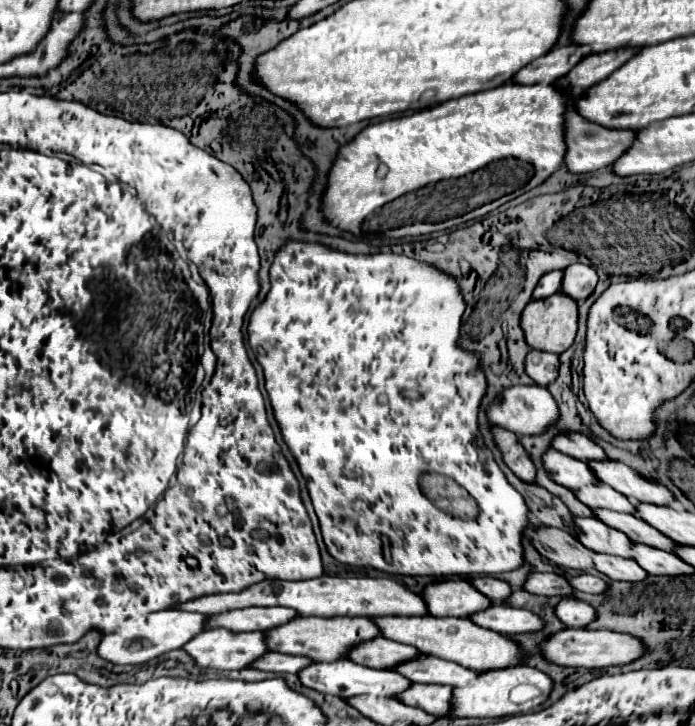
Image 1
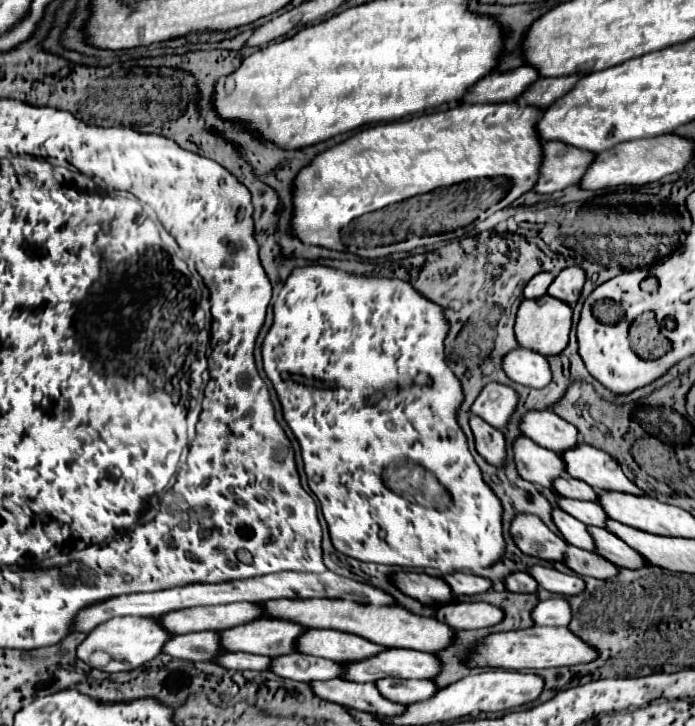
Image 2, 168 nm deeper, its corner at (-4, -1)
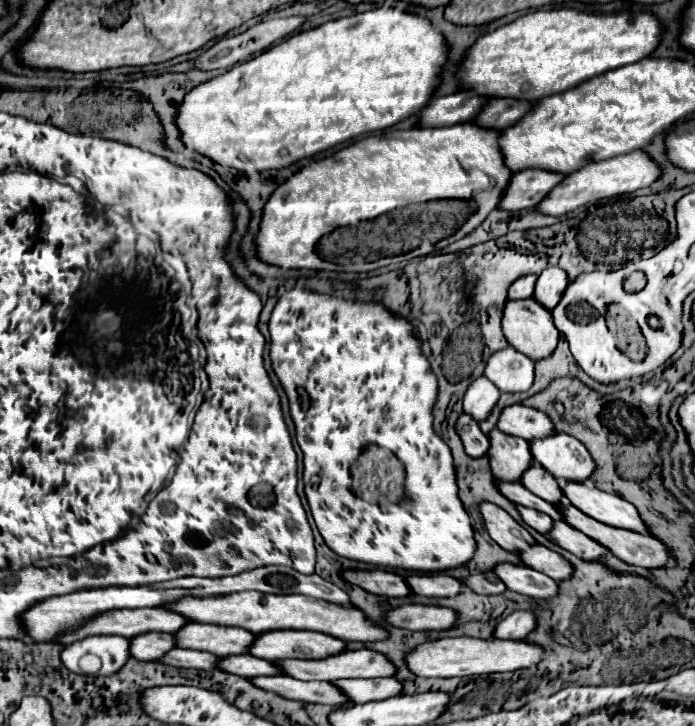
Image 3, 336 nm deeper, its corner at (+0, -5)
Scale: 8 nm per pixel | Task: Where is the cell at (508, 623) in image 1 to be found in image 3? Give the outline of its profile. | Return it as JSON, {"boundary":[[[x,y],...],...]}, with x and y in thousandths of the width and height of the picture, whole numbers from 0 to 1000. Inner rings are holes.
{"boundary":[[[584,832],[558,843],[558,857],[587,868],[647,868],[659,857],[659,846],[650,837]]]}

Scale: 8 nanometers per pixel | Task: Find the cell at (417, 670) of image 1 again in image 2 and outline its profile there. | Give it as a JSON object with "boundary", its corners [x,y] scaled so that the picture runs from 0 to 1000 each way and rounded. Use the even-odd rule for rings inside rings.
{"boundary":[[[558,893],[555,898],[547,898],[544,904],[535,904],[529,909],[492,915],[498,915],[498,931],[492,934],[506,939],[541,939],[558,931],[622,937],[633,926],[633,912],[627,909],[627,904],[581,893]]]}

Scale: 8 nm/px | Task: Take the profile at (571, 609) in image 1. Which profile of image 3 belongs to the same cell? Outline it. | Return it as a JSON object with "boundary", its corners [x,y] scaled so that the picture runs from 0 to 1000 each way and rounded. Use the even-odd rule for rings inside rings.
{"boundary":[[[742,840],[714,862],[711,876],[714,879],[751,882],[763,871],[768,871],[771,862],[774,862],[774,851],[771,851],[768,840]]]}

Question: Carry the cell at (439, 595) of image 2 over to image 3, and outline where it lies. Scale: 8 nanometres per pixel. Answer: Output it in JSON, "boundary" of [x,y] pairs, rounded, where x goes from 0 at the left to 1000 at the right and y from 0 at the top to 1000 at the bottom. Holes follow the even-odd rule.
{"boundary":[[[535,782],[535,785],[498,785],[492,788],[492,796],[504,804],[512,804],[524,810],[527,815],[544,818],[544,821],[558,821],[558,824],[581,824],[593,821],[593,813],[581,793],[550,785],[550,782]]]}

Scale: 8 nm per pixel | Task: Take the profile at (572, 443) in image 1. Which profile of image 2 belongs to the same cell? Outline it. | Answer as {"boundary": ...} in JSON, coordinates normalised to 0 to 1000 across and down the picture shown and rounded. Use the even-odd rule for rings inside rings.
{"boundary":[[[794,565],[757,567],[745,590],[754,601],[794,623],[812,623],[817,617],[826,617],[832,609],[832,592]]]}

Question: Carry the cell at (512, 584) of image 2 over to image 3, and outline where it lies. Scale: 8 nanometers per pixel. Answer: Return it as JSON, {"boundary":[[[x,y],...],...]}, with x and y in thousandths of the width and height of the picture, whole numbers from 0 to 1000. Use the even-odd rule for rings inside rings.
{"boundary":[[[694,788],[694,791],[679,791],[668,796],[668,804],[688,815],[688,818],[722,818],[728,815],[728,804],[711,791],[711,788]]]}

